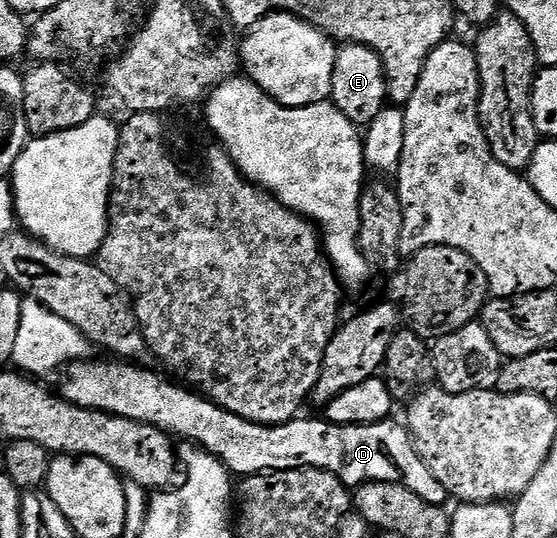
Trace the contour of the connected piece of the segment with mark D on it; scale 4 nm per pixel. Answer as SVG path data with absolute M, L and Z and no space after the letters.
M73 362L67 365L63 373L64 385L58 388L59 395L77 404L79 408L92 408L95 412L109 412L112 416L121 416L127 420L137 420L143 424L152 424L161 428L173 437L181 436L184 442L191 442L212 456L216 456L233 477L258 476L265 472L285 472L291 468L321 468L334 474L343 484L359 486L373 480L401 484L414 494L426 498L426 502L441 506L449 503L448 491L430 474L426 462L416 452L416 445L405 425L392 424L329 424L327 419L320 420L287 420L284 424L252 424L246 418L234 414L218 405L207 396L196 390L189 390L179 383L171 384L144 368L136 368L132 362L112 362L116 364L88 364L89 362Z

